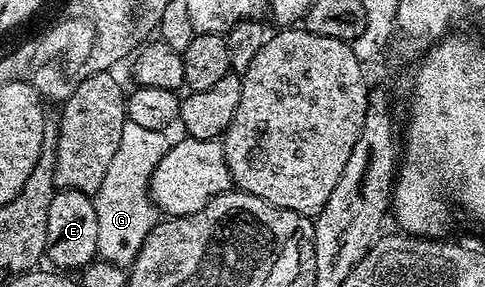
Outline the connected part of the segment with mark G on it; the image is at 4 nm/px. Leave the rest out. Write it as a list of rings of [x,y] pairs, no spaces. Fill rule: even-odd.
[[[128,120],[121,126],[116,156],[112,156],[112,164],[108,164],[108,172],[104,172],[100,188],[92,194],[96,212],[98,258],[103,263],[129,267],[152,228],[160,221],[159,211],[151,202],[148,191],[152,172],[166,155],[166,137],[161,130],[143,128]]]

